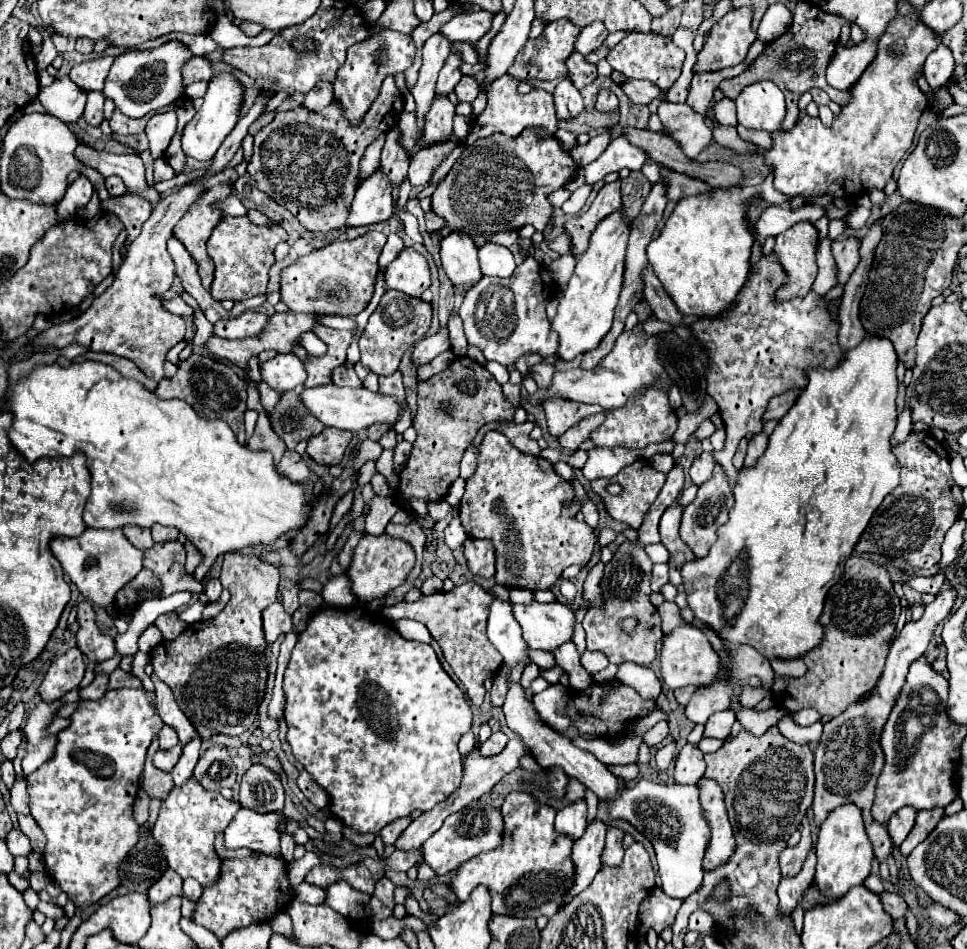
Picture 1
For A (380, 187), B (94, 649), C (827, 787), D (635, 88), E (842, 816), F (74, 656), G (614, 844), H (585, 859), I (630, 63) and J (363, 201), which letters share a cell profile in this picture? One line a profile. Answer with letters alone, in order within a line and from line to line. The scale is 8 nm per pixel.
A J
B
C
D
E
F
G
H
I

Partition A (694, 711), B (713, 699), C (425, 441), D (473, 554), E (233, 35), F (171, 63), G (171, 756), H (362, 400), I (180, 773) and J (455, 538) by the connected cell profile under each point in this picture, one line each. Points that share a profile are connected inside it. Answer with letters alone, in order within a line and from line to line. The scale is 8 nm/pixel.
A B
C
D
E
F
G
H
I
J

